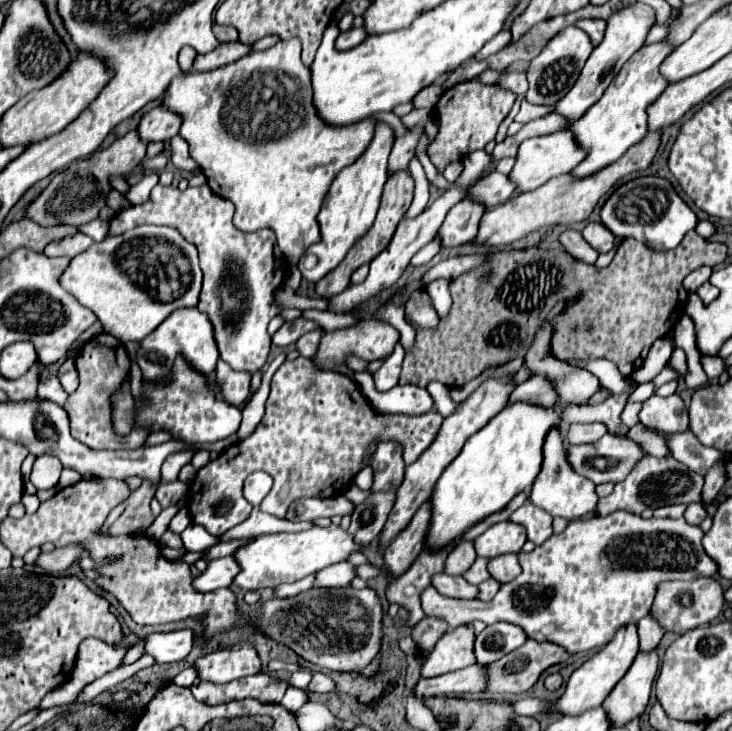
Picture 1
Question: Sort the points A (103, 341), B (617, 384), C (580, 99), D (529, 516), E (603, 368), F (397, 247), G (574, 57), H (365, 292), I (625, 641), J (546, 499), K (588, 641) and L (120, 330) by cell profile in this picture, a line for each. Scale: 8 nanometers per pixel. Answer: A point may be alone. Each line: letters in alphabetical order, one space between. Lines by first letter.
A
B E
C
D
F H
G
I
J
K
L

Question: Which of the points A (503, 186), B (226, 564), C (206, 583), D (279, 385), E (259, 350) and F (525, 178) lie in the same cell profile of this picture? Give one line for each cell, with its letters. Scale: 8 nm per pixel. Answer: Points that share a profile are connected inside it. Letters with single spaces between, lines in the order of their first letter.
A
B C
D
E
F

